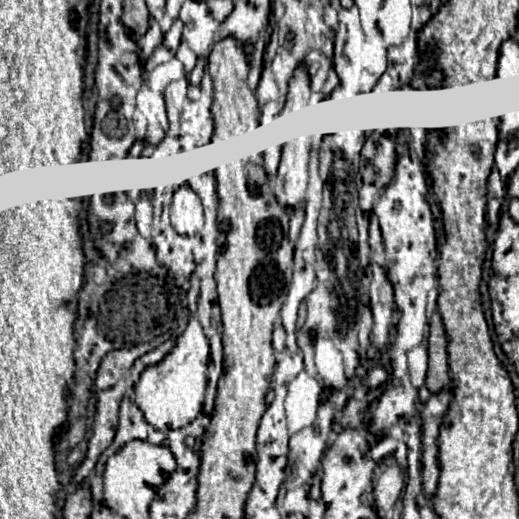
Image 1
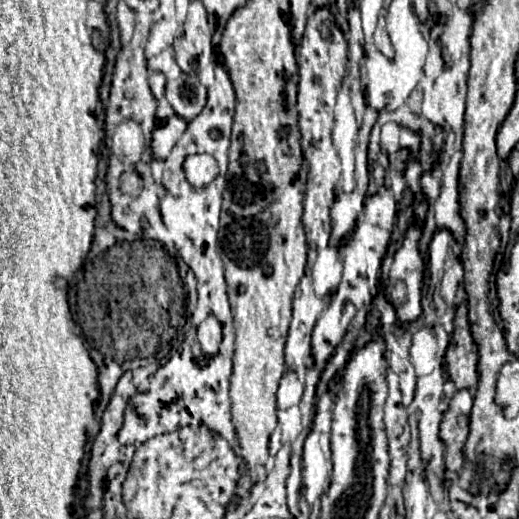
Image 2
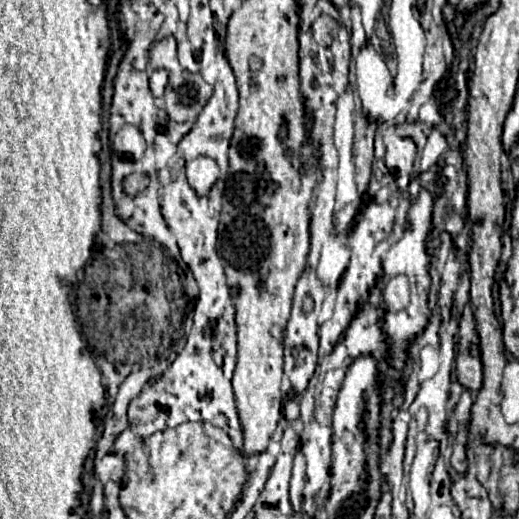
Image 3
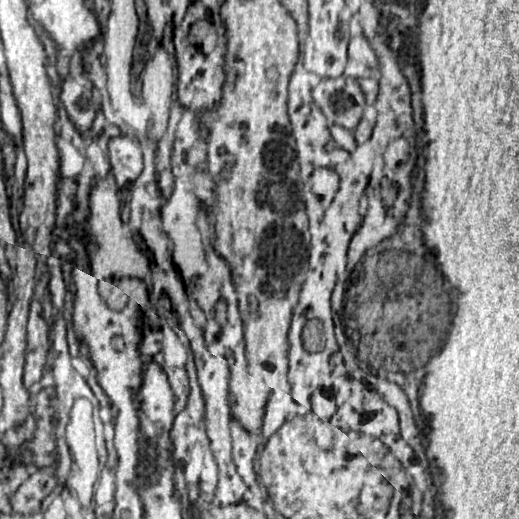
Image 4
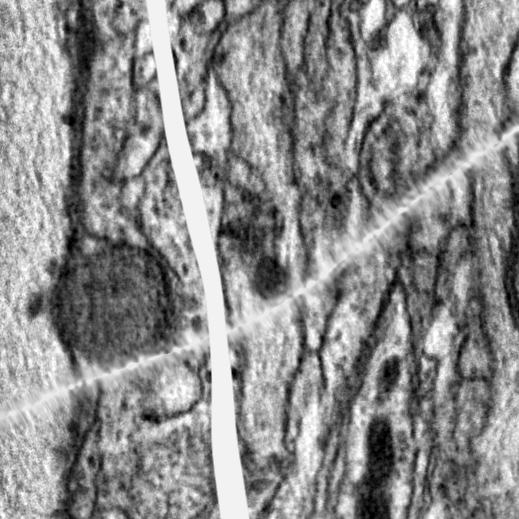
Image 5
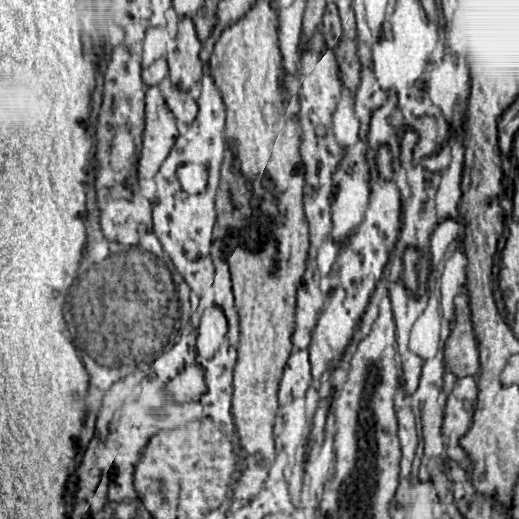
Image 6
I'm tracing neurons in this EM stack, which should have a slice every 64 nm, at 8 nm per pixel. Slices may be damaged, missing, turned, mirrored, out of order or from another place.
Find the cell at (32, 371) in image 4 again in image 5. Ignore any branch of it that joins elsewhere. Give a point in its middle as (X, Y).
(475, 362)

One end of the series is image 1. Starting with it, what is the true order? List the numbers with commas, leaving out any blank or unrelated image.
1, 5, 6, 2, 3, 4

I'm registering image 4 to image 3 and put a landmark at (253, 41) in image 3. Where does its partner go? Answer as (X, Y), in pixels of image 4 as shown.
(274, 48)

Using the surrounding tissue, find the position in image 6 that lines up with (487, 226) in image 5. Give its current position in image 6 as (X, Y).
(472, 222)

